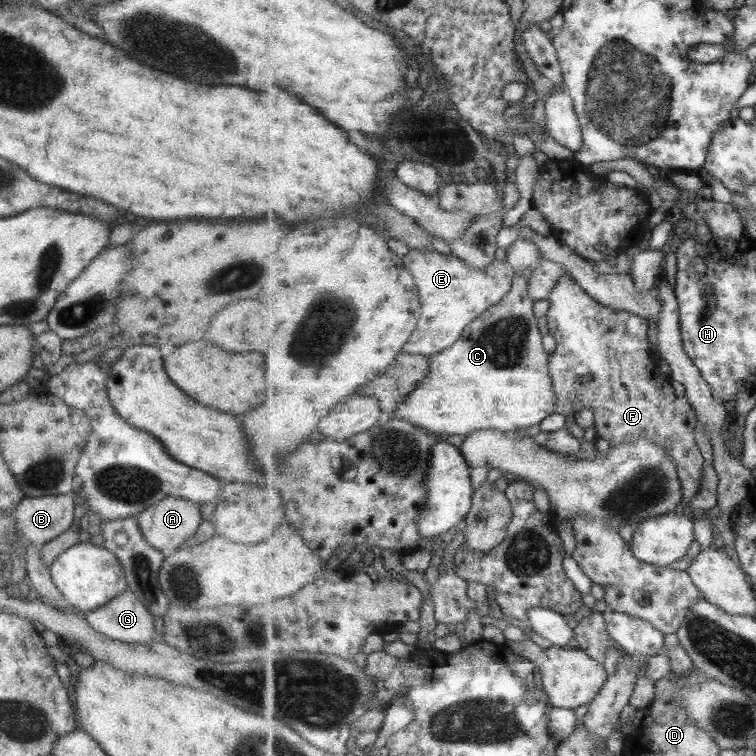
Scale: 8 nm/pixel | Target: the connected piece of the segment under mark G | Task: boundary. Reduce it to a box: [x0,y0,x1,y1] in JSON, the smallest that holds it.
[84,589,159,644]

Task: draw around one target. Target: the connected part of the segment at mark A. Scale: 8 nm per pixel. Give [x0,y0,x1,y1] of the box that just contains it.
[136,497,203,552]

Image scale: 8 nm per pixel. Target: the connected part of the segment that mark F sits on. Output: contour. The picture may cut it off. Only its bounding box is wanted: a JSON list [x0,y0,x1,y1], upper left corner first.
[547,276,706,513]

